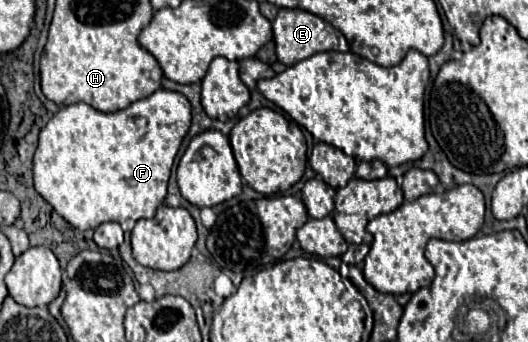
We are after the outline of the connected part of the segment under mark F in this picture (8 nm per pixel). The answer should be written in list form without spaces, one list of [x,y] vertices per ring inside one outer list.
[[[165,88],[151,96],[133,102],[119,112],[99,112],[93,106],[79,102],[61,108],[41,130],[39,144],[33,156],[35,190],[53,206],[53,210],[77,230],[97,228],[103,222],[125,222],[153,218],[167,196],[167,180],[181,140],[191,124],[189,100]]]

